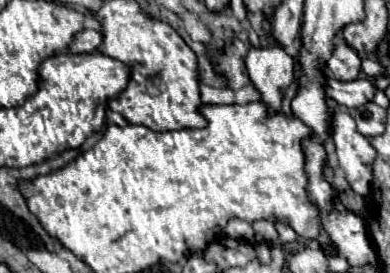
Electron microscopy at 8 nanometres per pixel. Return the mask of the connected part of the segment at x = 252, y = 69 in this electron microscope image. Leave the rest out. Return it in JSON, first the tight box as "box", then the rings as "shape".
{"box":[247,43,293,115],"shape":[[[273,43],[271,47],[251,49],[247,59],[247,71],[251,83],[261,95],[261,101],[267,105],[269,115],[275,115],[281,109],[283,95],[293,83],[293,57],[289,57],[283,47]]]}

